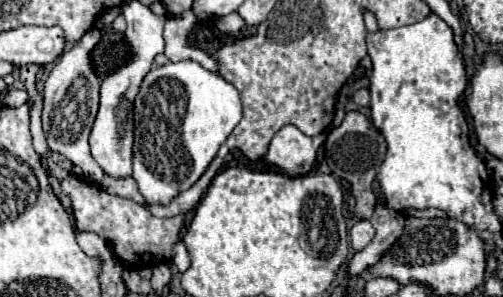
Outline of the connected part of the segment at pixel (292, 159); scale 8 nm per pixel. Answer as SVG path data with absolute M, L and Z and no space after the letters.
M292 124L282 126L270 142L266 160L270 164L282 168L290 176L306 174L312 170L317 151L324 144L326 137L326 131L310 137L302 134Z

